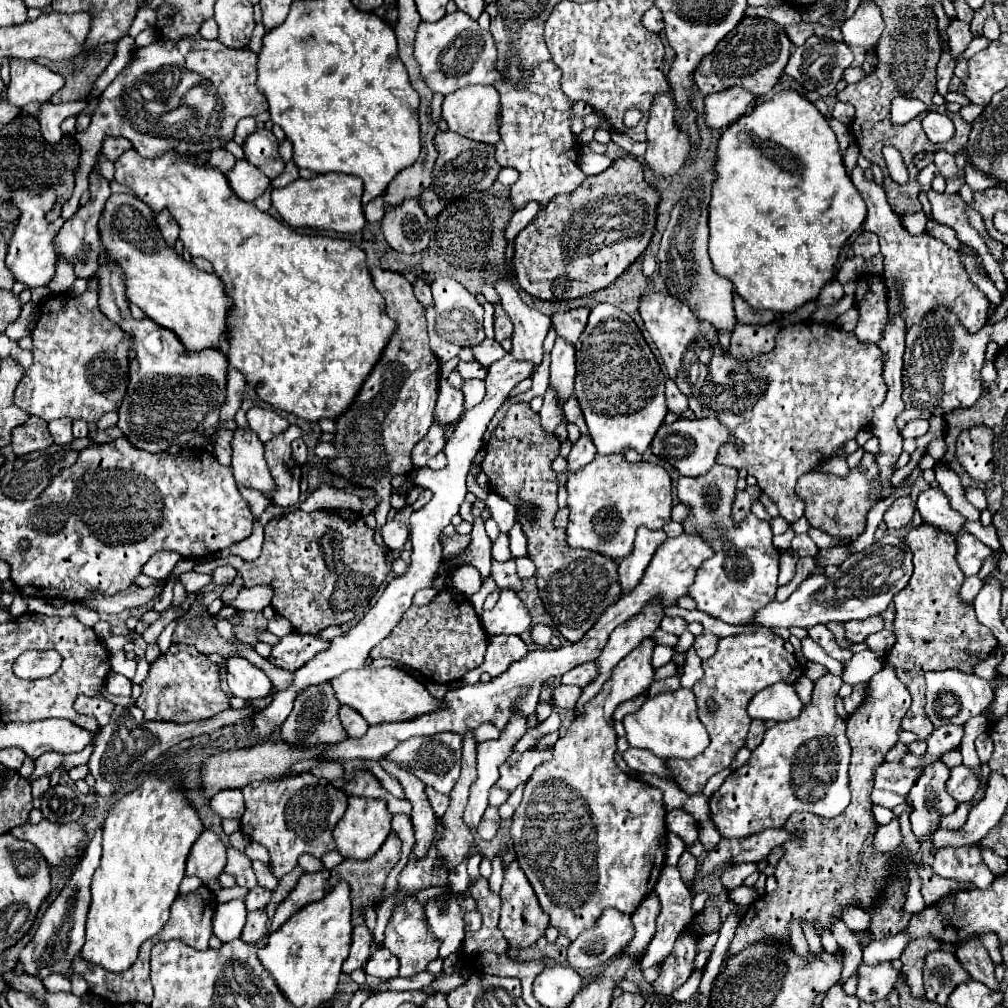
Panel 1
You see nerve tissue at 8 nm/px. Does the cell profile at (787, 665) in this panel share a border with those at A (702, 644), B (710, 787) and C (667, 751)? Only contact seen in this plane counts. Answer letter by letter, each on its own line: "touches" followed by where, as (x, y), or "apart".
A: touches (714, 652)
B: touches (711, 776)
C: touches (701, 724)

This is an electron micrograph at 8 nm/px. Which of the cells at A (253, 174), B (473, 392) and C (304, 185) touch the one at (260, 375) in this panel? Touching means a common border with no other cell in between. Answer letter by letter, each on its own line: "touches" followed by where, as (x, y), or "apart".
A: touches (235, 192)
B: apart
C: touches (288, 224)

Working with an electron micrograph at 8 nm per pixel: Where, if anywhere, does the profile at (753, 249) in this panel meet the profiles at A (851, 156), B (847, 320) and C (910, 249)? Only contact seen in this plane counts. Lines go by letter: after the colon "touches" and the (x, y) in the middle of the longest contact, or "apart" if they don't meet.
A: touches (844, 166)
B: apart
C: touches (861, 198)

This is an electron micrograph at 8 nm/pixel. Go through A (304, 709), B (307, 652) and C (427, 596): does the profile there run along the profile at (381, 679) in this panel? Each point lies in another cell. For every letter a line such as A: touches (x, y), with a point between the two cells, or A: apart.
A: touches (334, 694)
B: apart
C: apart

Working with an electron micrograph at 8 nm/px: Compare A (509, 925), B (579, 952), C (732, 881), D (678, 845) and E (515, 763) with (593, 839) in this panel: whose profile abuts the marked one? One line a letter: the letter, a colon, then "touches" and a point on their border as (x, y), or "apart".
A: touches (533, 890)
B: touches (600, 918)
C: apart
D: touches (666, 848)
E: touches (539, 764)

